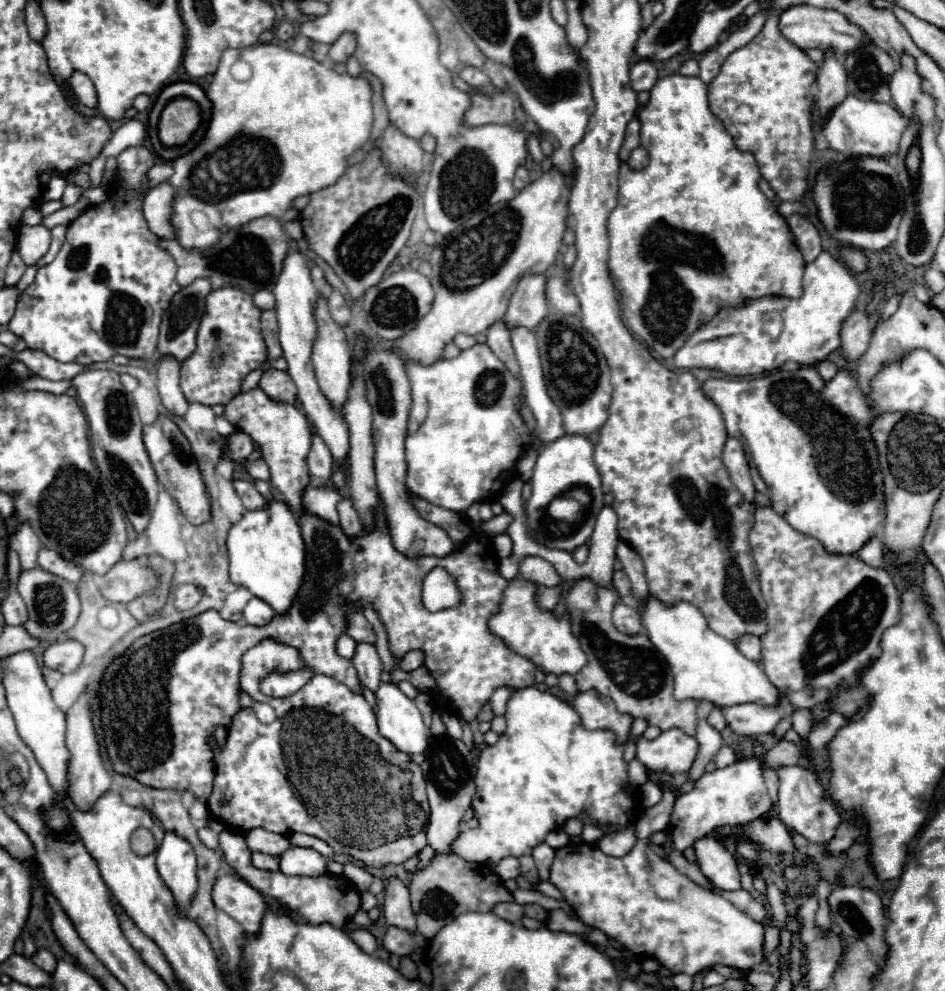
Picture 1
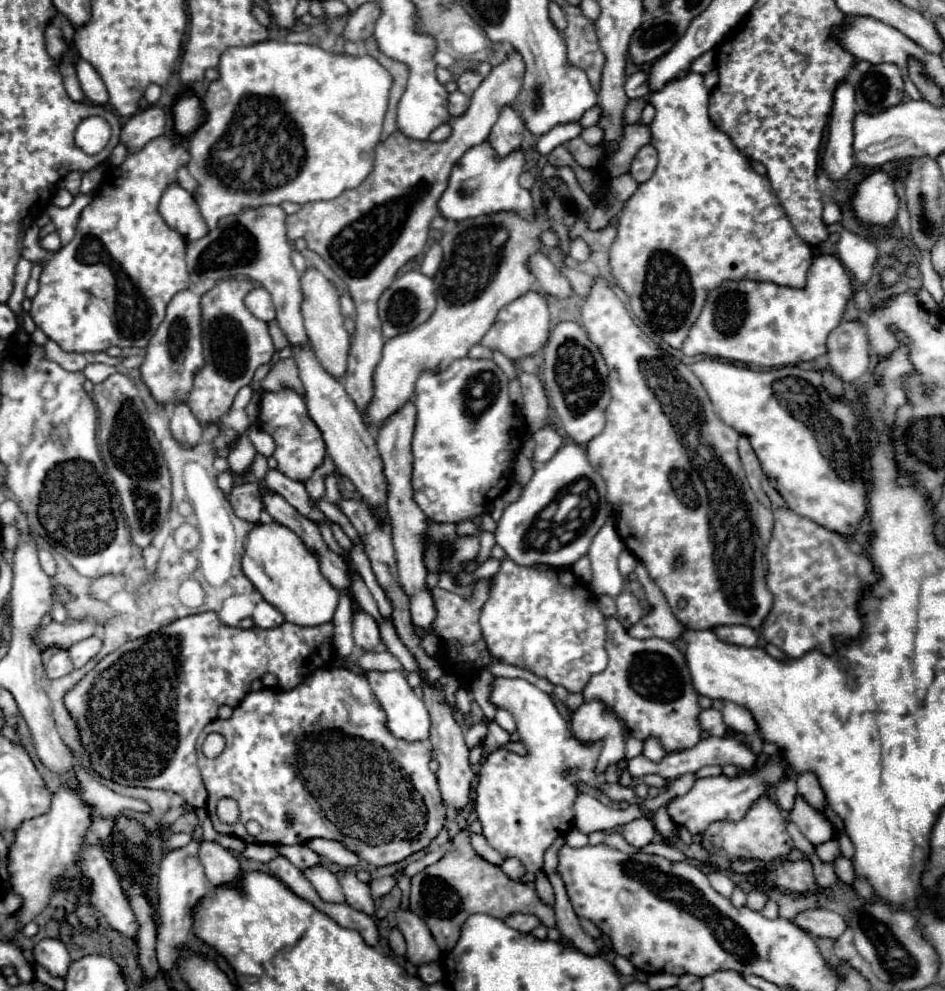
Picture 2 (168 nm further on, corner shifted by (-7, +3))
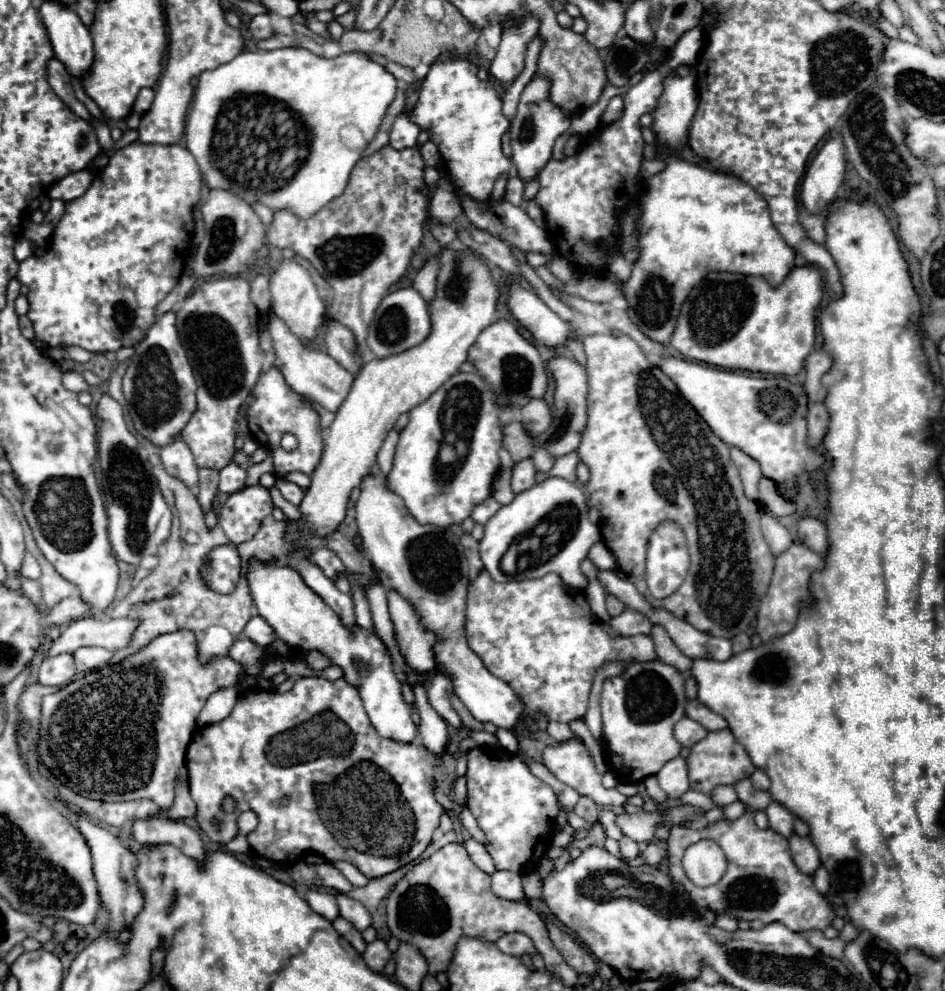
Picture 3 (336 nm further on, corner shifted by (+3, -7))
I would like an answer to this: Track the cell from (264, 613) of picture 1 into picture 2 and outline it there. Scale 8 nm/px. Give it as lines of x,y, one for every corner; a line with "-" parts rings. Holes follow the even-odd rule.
260,601
256,605
252,619
262,629
274,629
274,627
280,627
284,623
284,615
274,605
270,605
266,601

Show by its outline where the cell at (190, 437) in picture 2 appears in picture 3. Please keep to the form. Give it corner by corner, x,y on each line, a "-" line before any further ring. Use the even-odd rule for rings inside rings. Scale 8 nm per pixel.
174,437
172,443
164,445
160,451
160,457
162,457
164,469
170,475
182,479
188,487
194,487
198,483
198,467
194,463
192,451
188,449
182,437

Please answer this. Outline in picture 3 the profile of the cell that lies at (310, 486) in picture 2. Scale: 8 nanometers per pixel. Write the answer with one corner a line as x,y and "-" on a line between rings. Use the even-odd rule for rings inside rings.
276,479
276,487
278,491
282,489
282,497
294,505
300,505
304,499
304,489
300,489
296,483
290,483
286,479

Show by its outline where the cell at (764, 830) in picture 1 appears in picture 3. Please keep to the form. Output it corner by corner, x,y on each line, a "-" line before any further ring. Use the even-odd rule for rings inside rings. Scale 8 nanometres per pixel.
746,809
746,813
734,821
722,819
706,829
684,829
684,827
672,827
670,837
666,841
668,851
668,873
674,881
682,883
684,889
694,899
696,907
708,907
712,911
726,913
734,919
760,919
762,923
782,923
792,931
808,931
808,929
826,929
832,925
834,911
828,905
828,901
816,891
812,877
802,873
790,855
788,839
772,829
758,829
754,823
754,811
-
700,839
712,839
716,841
726,859
728,859
728,871
726,875
710,887
696,887
682,869
682,855
686,847

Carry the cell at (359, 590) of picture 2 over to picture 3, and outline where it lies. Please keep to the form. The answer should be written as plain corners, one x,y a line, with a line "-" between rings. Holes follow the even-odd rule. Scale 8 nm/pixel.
314,549
312,551
312,561
322,569
322,573
328,577
328,579
336,579
338,575
344,575
346,569
342,565
342,561
338,559
338,555
330,549

